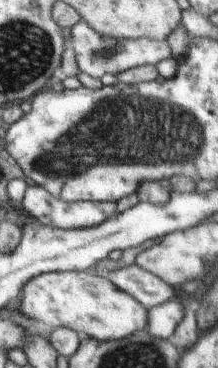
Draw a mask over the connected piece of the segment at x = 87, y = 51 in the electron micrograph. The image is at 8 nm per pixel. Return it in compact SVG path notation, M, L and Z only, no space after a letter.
M79 20L71 29L70 47L75 54L75 60L80 73L85 73L89 77L101 79L105 74L112 74L118 77L120 73L128 69L143 67L144 65L156 65L165 58L171 58L171 49L165 41L153 41L152 39L139 38L115 39L103 33L97 33L93 27L89 27L85 21Z

